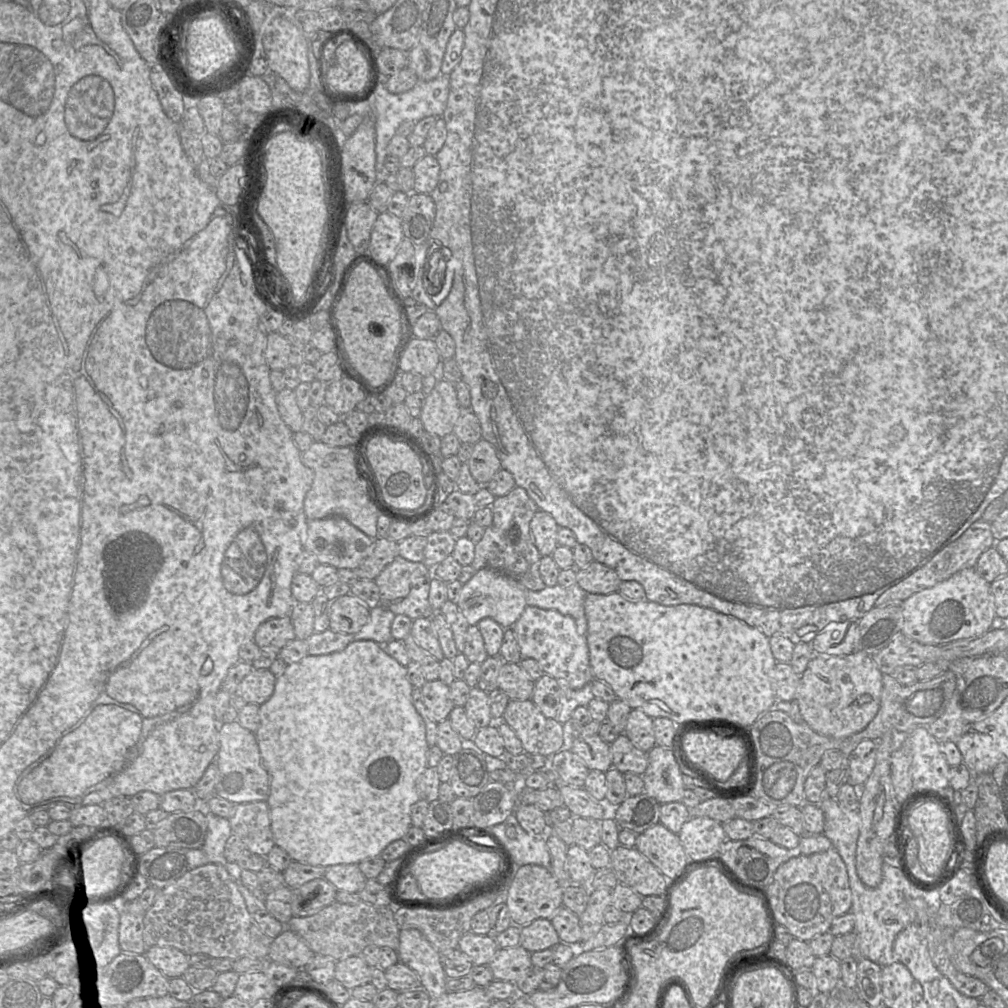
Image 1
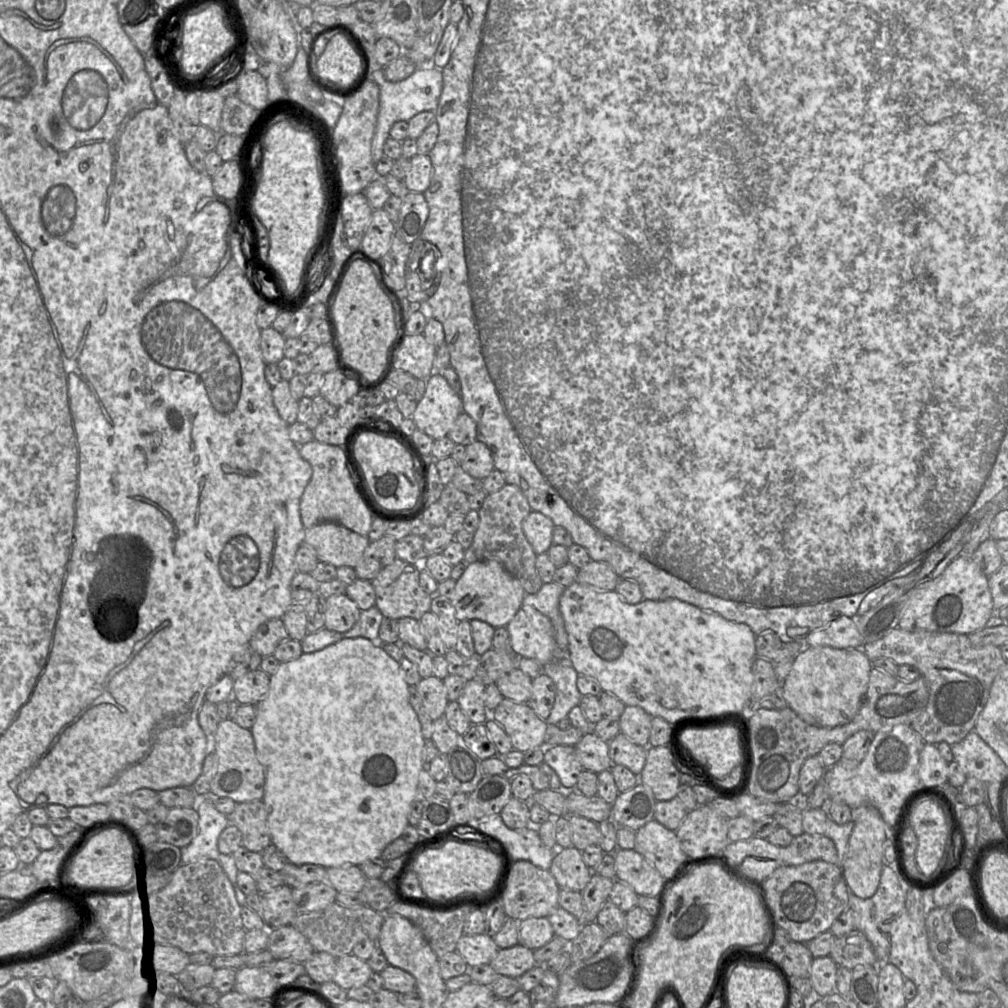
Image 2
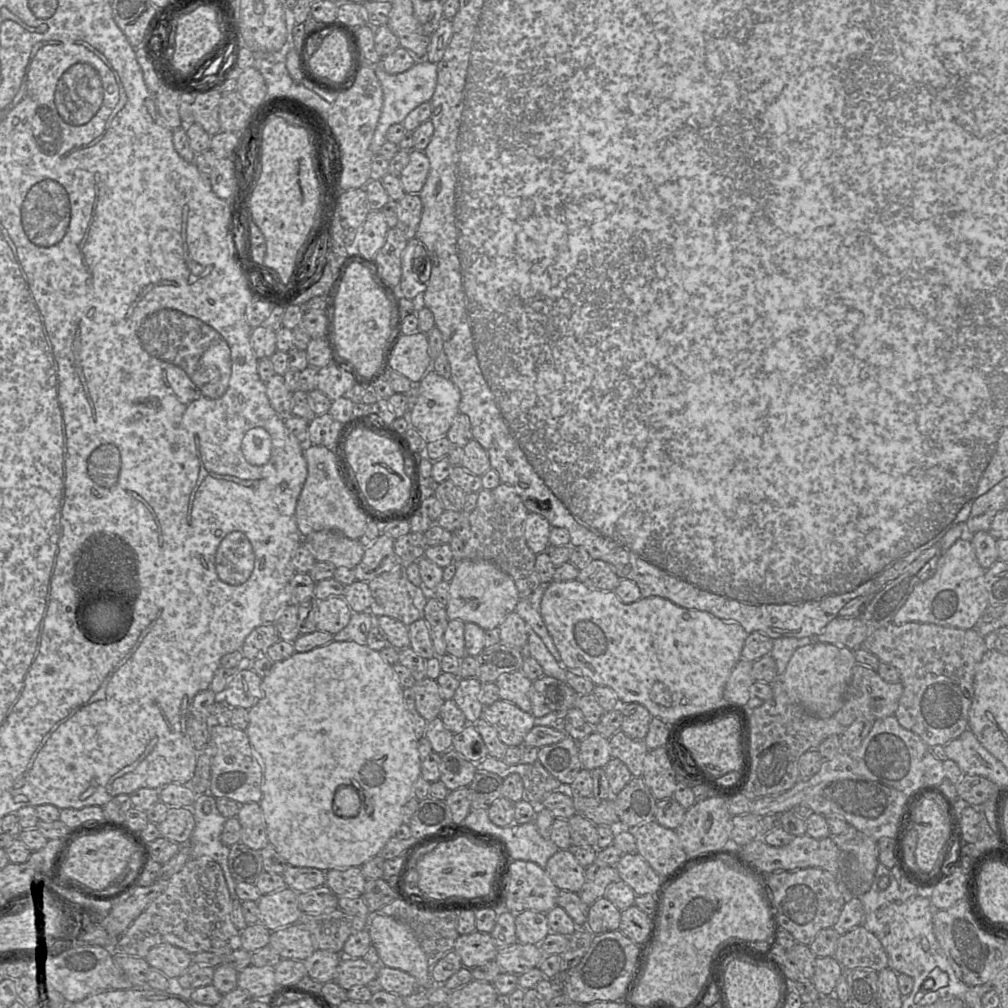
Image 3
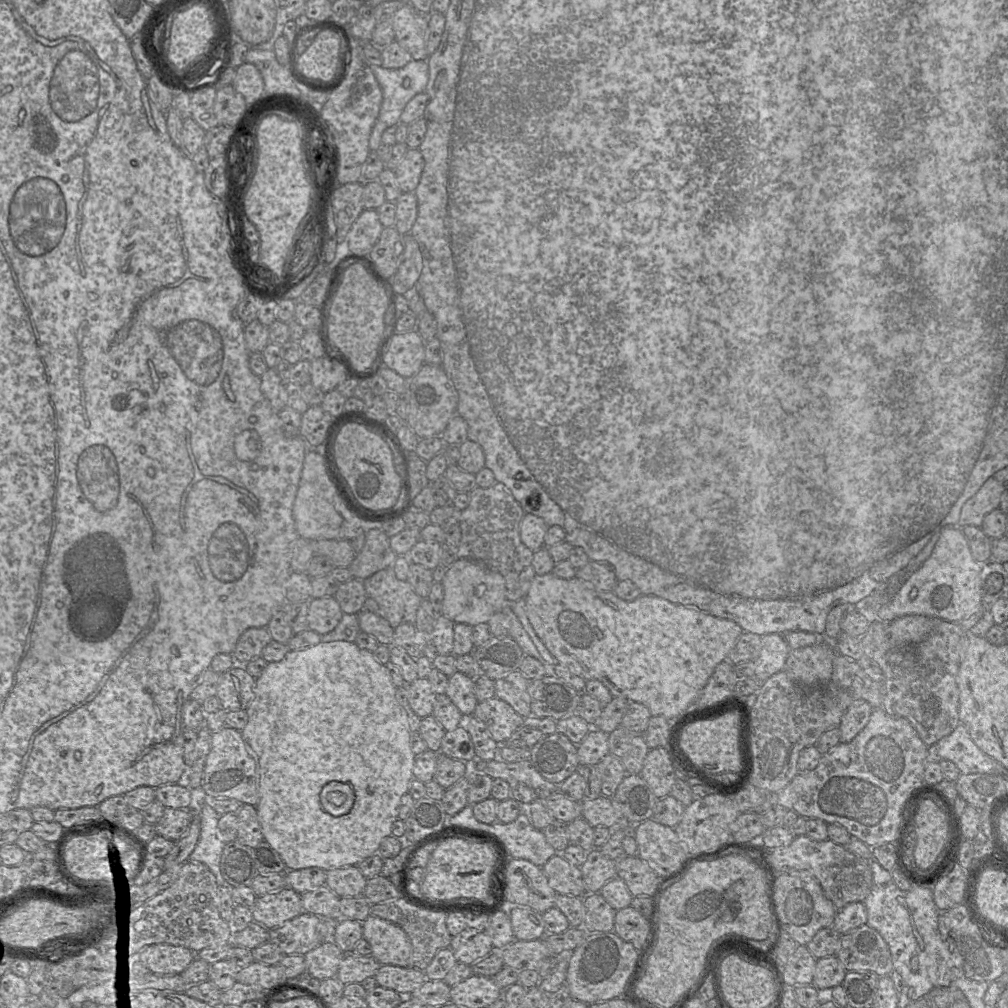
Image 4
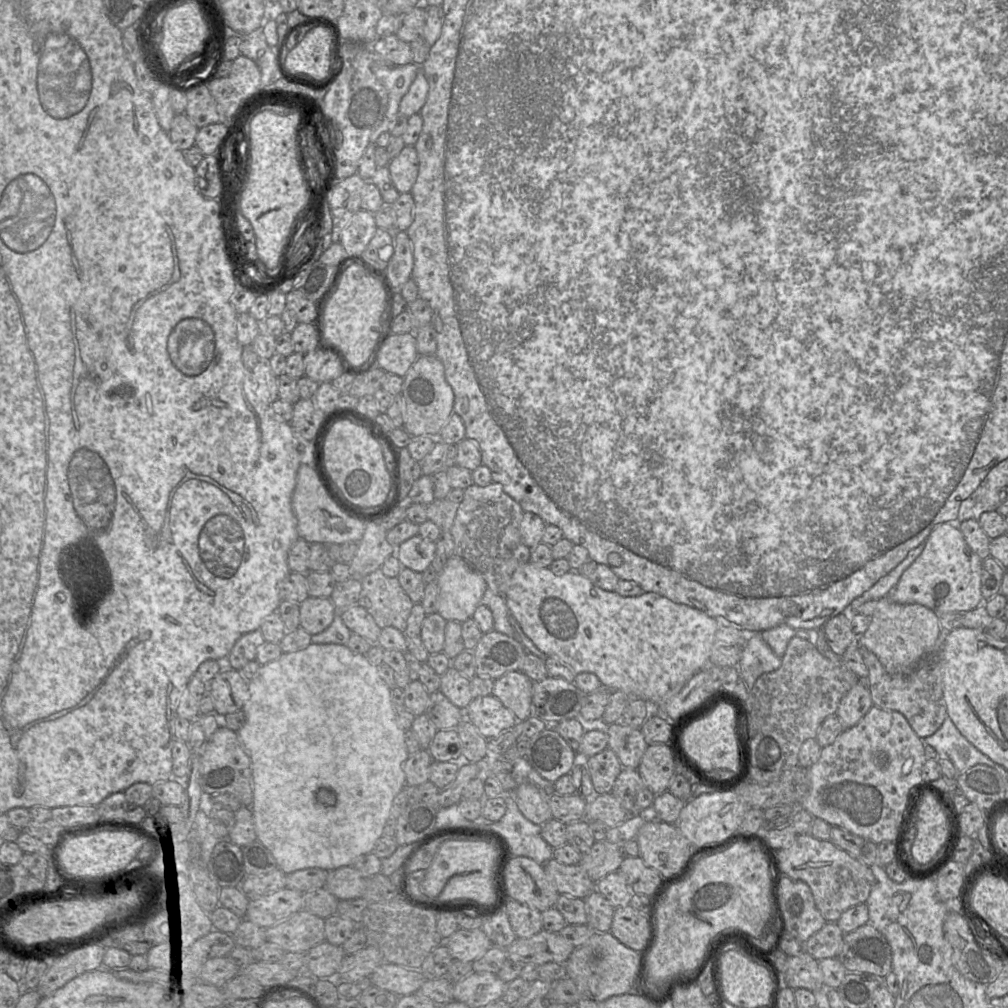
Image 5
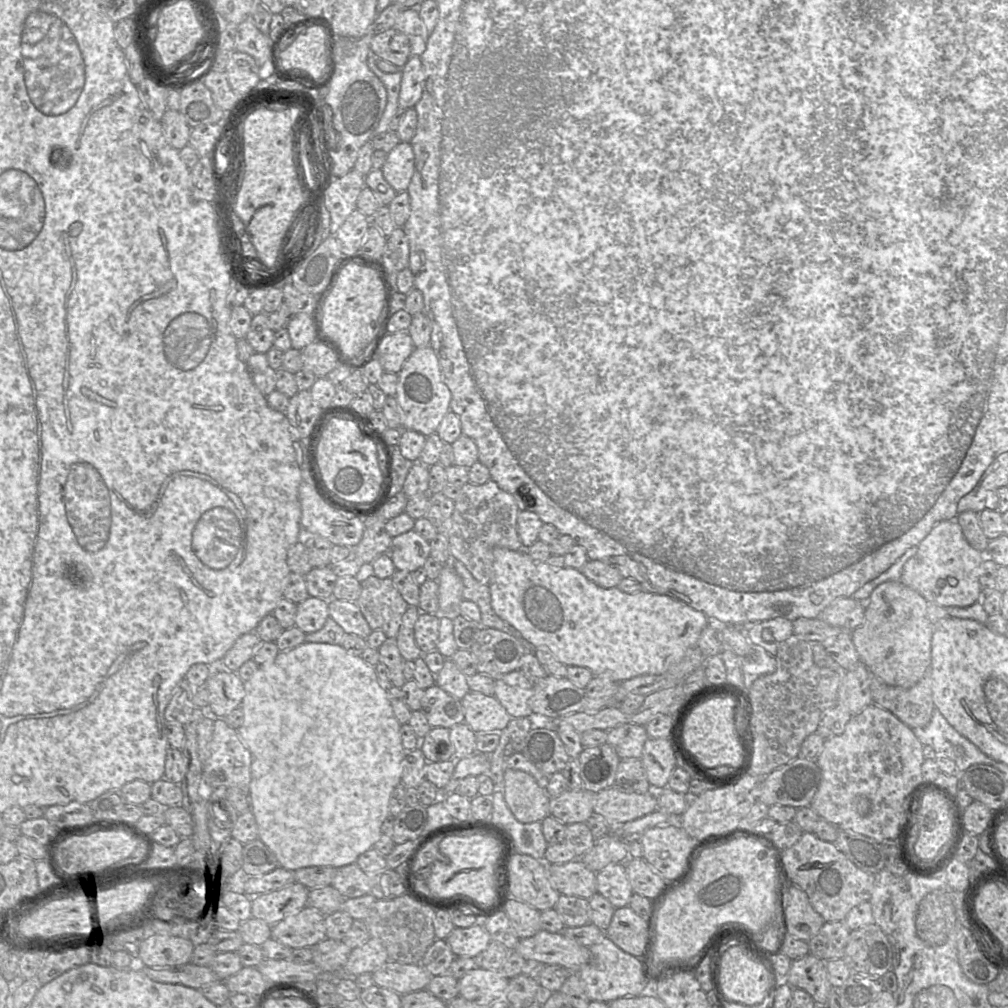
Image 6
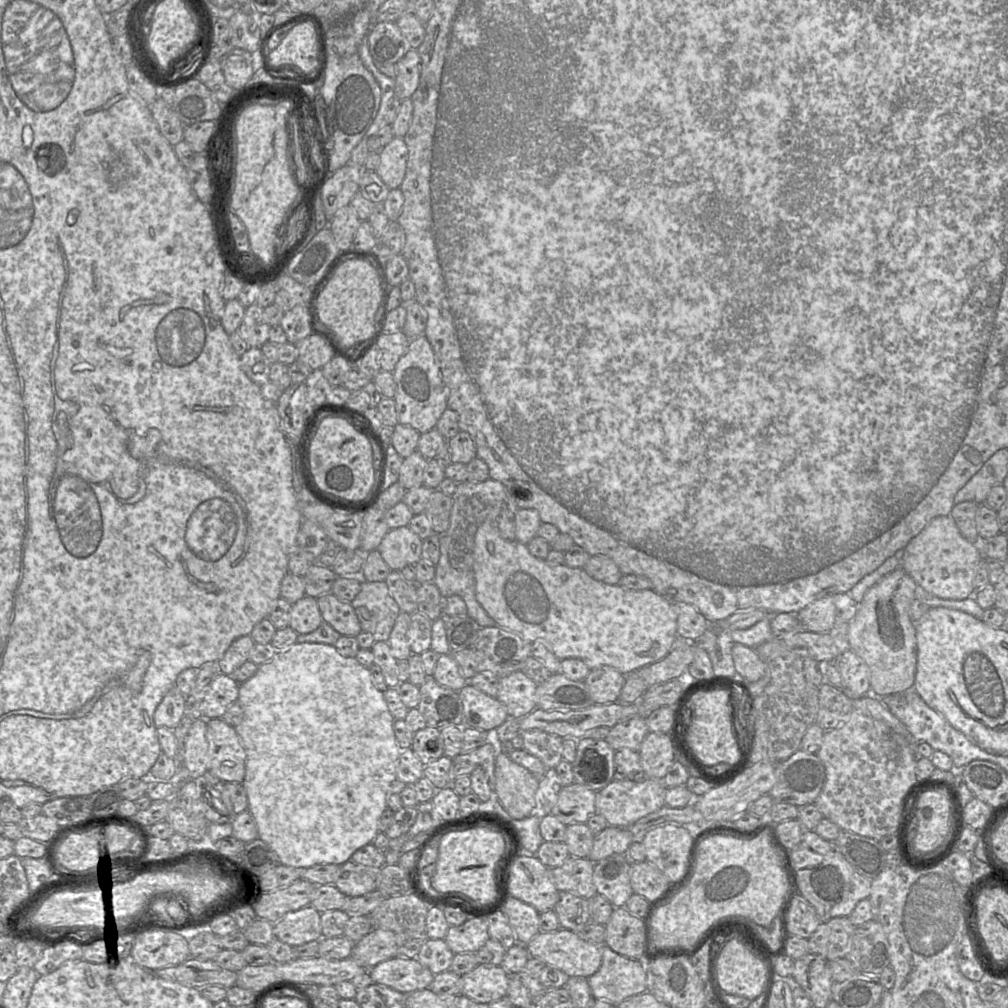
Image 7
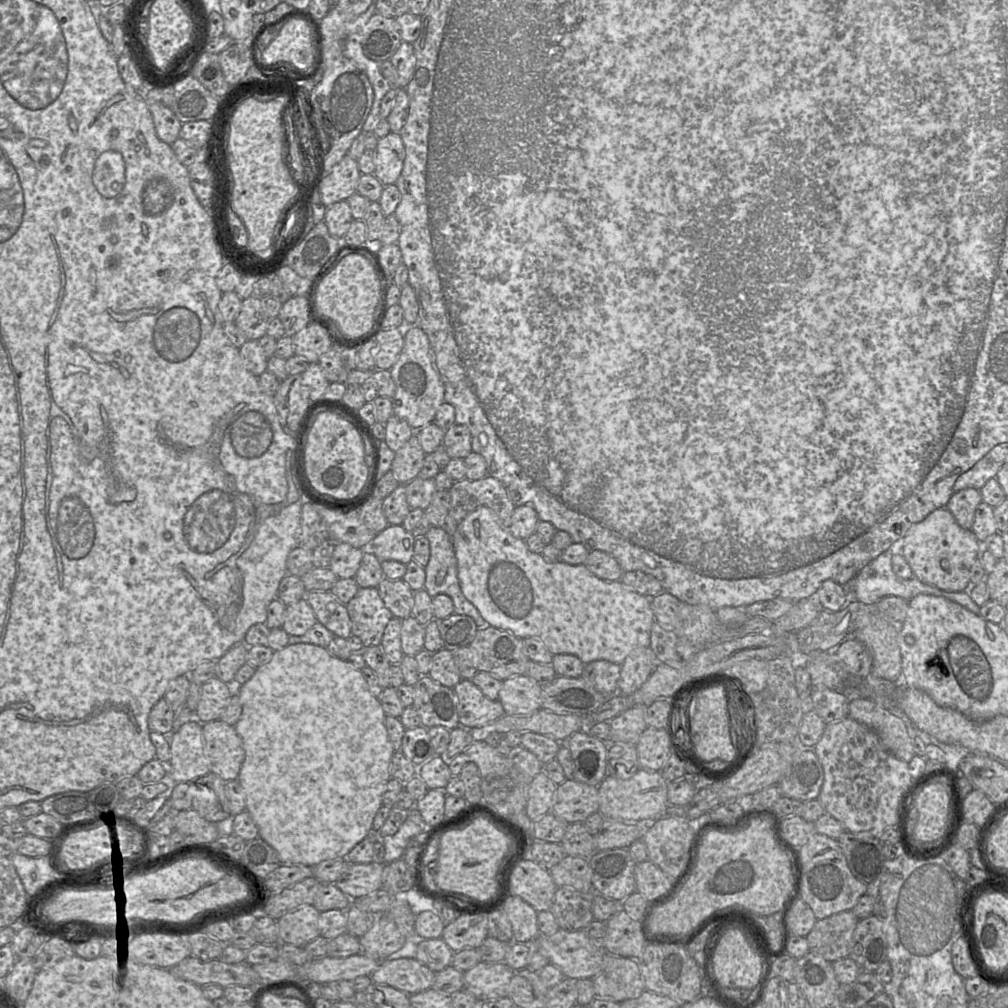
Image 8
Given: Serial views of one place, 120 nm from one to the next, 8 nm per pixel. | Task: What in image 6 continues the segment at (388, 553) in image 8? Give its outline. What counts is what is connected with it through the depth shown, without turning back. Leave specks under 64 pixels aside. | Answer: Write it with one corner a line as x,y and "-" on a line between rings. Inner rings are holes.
414,529
392,538
389,555
396,570
413,572
430,557
430,544

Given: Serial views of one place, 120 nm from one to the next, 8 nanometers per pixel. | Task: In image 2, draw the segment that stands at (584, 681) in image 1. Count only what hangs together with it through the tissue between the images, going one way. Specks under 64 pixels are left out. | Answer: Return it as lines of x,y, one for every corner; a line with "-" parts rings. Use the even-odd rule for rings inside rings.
522,605
507,630
511,652
516,657
535,659
542,665
564,657
556,642
551,620
532,606

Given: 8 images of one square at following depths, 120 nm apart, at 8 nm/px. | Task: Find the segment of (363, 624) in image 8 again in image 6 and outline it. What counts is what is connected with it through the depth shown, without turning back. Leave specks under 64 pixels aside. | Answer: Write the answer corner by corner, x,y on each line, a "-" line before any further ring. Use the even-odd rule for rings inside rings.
367,570
360,576
361,593
357,604
372,630
381,630
388,639
395,639
403,615
409,605
404,600
391,578
379,578

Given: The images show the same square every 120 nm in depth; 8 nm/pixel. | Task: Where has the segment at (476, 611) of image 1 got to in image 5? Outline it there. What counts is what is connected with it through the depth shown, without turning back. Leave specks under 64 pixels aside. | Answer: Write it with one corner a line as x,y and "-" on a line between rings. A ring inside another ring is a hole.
458,555
448,558
438,578
438,613
447,621
464,621
473,617
476,608
482,604
482,597
488,586
484,577

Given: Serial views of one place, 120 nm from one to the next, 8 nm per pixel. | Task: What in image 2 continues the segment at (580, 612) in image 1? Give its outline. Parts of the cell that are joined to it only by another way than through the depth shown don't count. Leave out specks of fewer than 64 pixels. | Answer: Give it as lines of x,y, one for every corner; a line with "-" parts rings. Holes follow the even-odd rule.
556,581
544,583
537,593
526,594
523,599
524,606
536,608
551,620
556,642
564,653
568,651
568,634
560,611
560,598
566,587

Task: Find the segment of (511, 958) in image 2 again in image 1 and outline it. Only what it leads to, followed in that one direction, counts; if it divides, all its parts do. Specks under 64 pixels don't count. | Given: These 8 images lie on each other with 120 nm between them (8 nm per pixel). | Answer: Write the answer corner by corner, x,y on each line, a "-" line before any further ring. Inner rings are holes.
521,945
499,948
489,963
494,980
509,981
515,984
532,967
531,953

